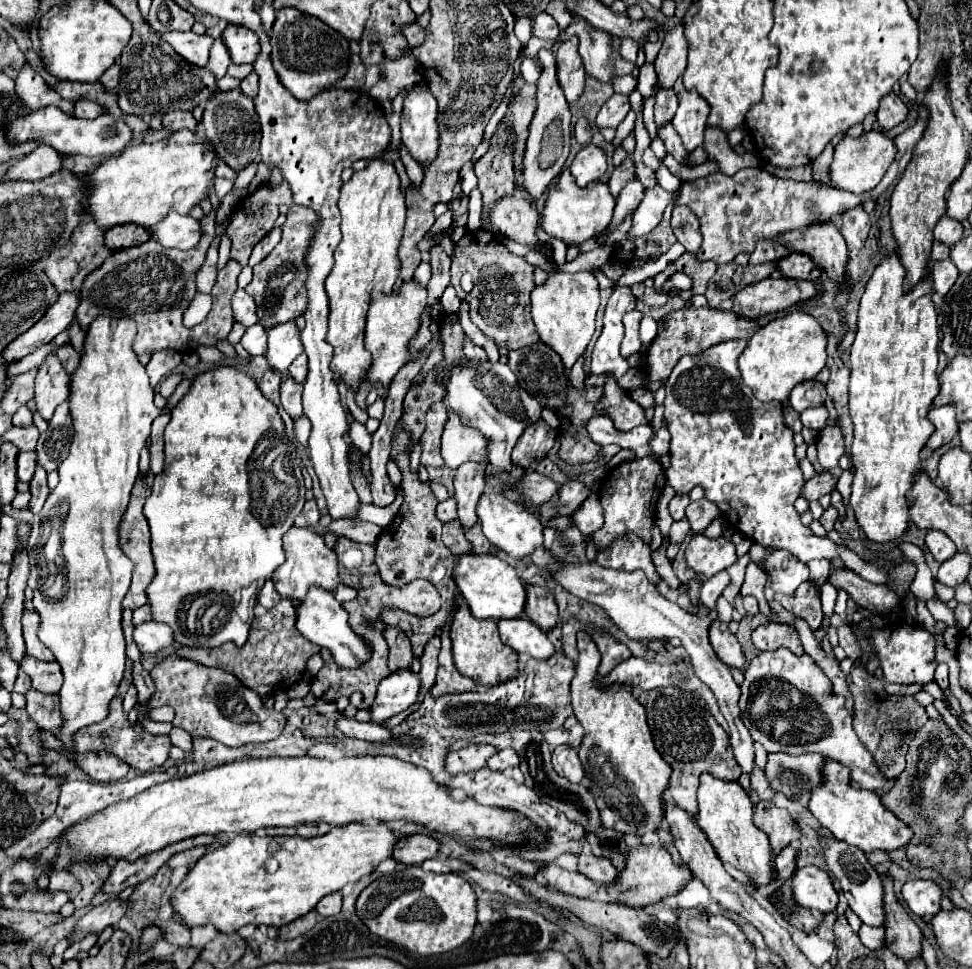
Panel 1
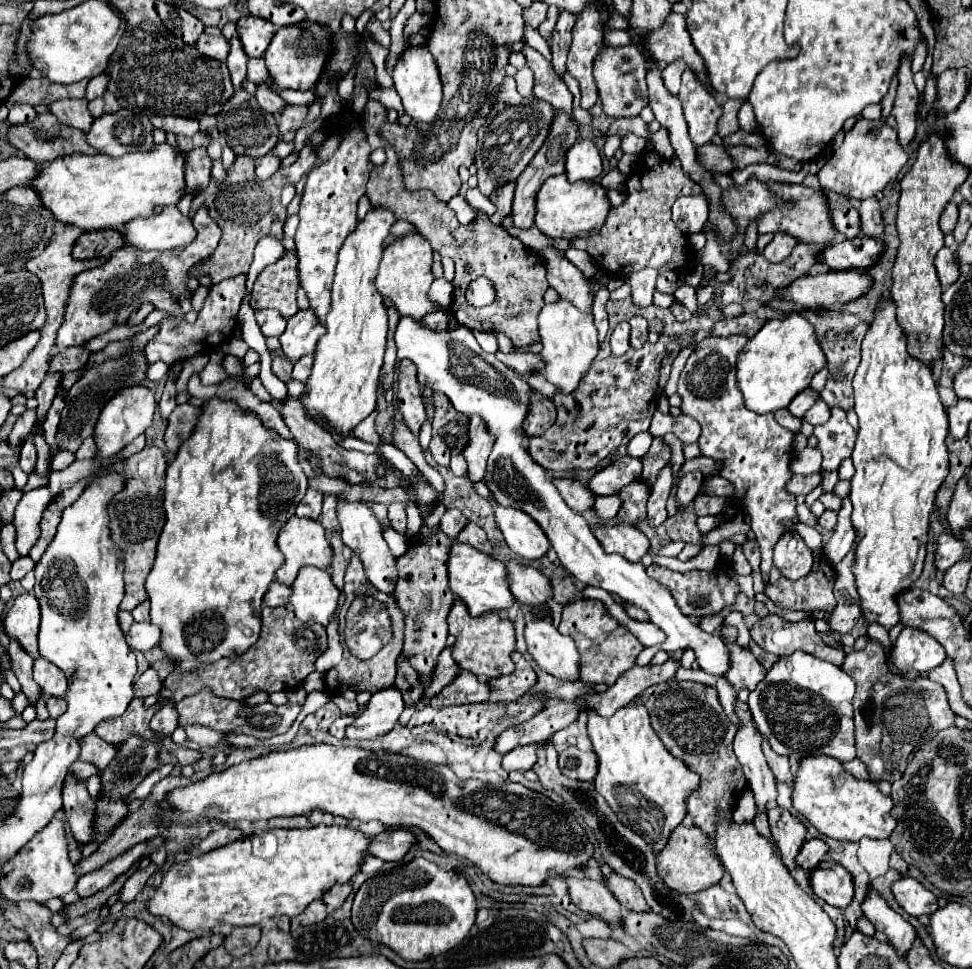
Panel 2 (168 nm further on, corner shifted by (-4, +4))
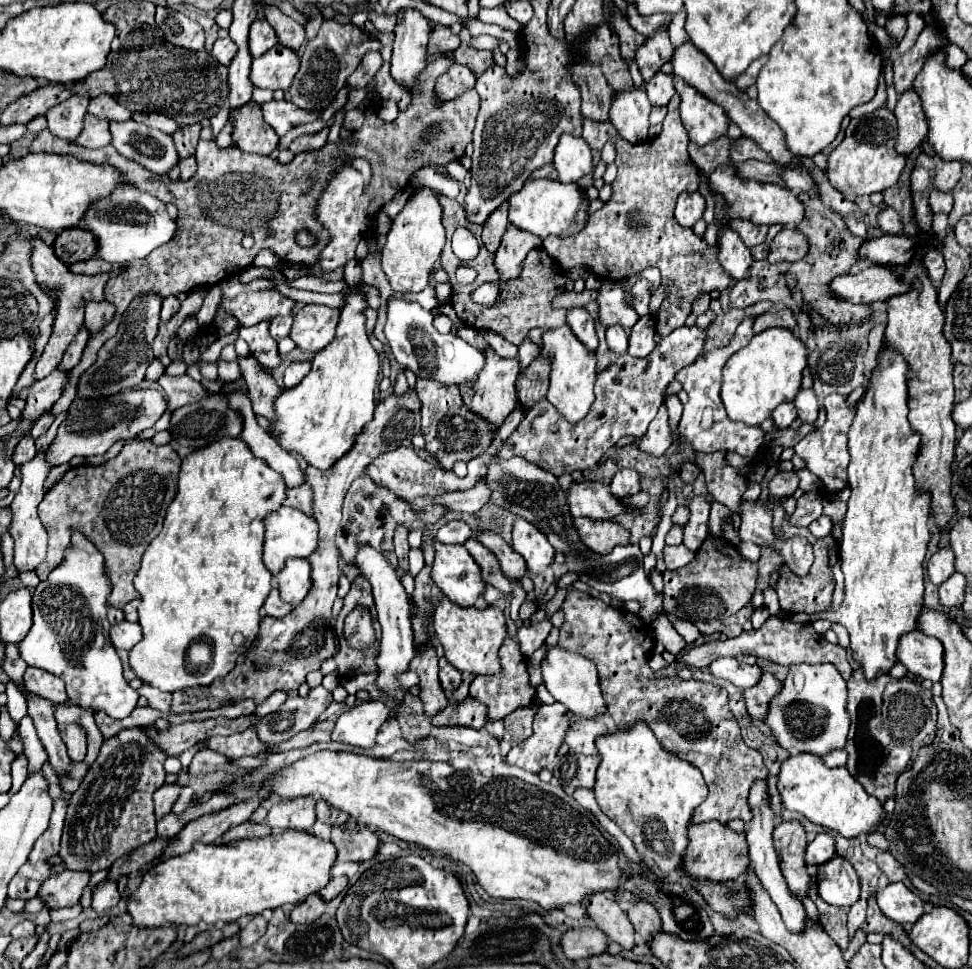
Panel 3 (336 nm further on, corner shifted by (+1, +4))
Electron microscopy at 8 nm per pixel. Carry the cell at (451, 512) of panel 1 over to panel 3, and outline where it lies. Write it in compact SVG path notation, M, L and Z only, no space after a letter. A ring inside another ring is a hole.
M450 521L442 525L436 533L436 539L448 545L464 545L472 537L472 529L464 521Z

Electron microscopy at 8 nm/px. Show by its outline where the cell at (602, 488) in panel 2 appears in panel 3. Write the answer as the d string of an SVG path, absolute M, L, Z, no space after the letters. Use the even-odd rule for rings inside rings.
M634 469L618 471L610 483L610 491L616 497L630 497L630 495L636 495L640 489L642 489L640 487L640 475Z

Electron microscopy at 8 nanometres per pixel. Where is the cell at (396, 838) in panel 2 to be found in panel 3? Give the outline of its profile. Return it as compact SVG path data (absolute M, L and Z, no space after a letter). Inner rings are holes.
M348 819L344 825L332 825L330 841L318 839L306 831L288 829L284 833L272 833L264 839L242 839L224 845L194 843L190 853L164 859L150 867L144 873L140 887L128 897L126 909L134 925L152 929L166 925L198 925L200 919L208 925L234 922L242 915L260 915L264 909L276 909L286 903L298 903L304 901L310 893L318 893L322 887L328 885L330 869L336 863L336 849L338 859L344 861L368 861L376 855L378 849L378 837L368 827L358 829L358 823L354 819Z

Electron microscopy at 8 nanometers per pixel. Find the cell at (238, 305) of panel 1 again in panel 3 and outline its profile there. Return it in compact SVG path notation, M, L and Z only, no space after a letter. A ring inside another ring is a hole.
M286 315L286 317L272 319L272 323L270 323L270 335L272 335L276 341L288 337L288 335L290 335L290 327L292 327L292 321L294 321L294 315Z

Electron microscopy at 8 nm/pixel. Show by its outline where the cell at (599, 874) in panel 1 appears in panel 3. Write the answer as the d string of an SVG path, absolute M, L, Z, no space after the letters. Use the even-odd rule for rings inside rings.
M646 901L632 905L632 909L628 911L628 917L632 925L636 927L638 943L650 943L650 939L662 931L662 921L660 921L658 911Z

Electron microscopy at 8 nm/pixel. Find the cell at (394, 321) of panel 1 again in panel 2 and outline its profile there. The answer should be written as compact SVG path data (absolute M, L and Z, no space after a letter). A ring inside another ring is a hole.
M419 233L401 237L383 251L383 259L379 263L379 273L375 283L377 283L377 291L391 301L391 307L397 309L399 317L409 315L411 319L421 319L425 313L433 309L433 303L427 297L429 287L433 283L431 263L433 263L433 249L429 241Z

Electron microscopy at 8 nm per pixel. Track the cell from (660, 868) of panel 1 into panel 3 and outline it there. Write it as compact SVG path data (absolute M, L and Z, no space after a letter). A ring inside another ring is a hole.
M720 821L690 825L688 839L690 843L684 855L684 867L686 867L686 873L696 879L730 881L730 879L738 879L742 873L750 869L750 857L748 857L744 833L736 833L728 825L722 825Z

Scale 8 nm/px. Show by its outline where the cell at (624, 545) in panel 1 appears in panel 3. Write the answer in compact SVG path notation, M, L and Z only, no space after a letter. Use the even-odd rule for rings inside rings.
M582 517L582 519L574 519L574 527L582 543L598 555L606 555L616 545L626 545L630 541L630 533L614 521L594 521Z

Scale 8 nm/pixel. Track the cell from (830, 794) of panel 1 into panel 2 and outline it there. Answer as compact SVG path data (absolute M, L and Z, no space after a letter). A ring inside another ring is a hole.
M807 757L799 763L793 791L793 807L801 815L805 815L807 821L815 825L821 833L841 841L859 841L861 837L887 839L897 827L895 819L891 819L889 815L891 799L883 795L875 783L855 781L855 777L849 775L833 757Z

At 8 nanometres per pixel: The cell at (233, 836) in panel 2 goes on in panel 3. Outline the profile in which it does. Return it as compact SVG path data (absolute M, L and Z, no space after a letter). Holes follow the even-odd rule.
M246 821L242 825L236 825L232 829L228 829L222 837L224 843L230 843L230 841L238 841L238 839L248 839L248 837L266 837L272 833L272 827L268 827L266 823L252 823L252 821Z

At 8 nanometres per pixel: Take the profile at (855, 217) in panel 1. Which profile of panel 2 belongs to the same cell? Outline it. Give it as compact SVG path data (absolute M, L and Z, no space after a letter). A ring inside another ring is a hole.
M875 197L861 201L859 217L861 217L861 235L865 235L865 237L881 237L883 235L881 209L879 209L879 201Z

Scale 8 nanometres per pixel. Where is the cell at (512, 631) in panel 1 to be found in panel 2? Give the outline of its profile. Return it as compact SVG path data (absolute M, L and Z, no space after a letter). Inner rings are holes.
M525 615L525 641L529 655L543 671L565 681L579 679L577 647L573 639L561 635L551 621Z

